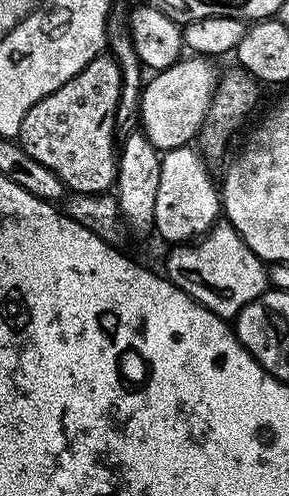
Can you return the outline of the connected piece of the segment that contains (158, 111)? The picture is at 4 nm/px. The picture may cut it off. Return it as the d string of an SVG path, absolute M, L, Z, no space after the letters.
M197 54L187 55L179 59L171 68L162 72L154 72L142 92L142 124L141 131L145 132L152 146L159 153L173 148L185 148L190 140L199 135L206 116L210 112L210 103L214 90L218 86L219 69L214 69L213 59Z

